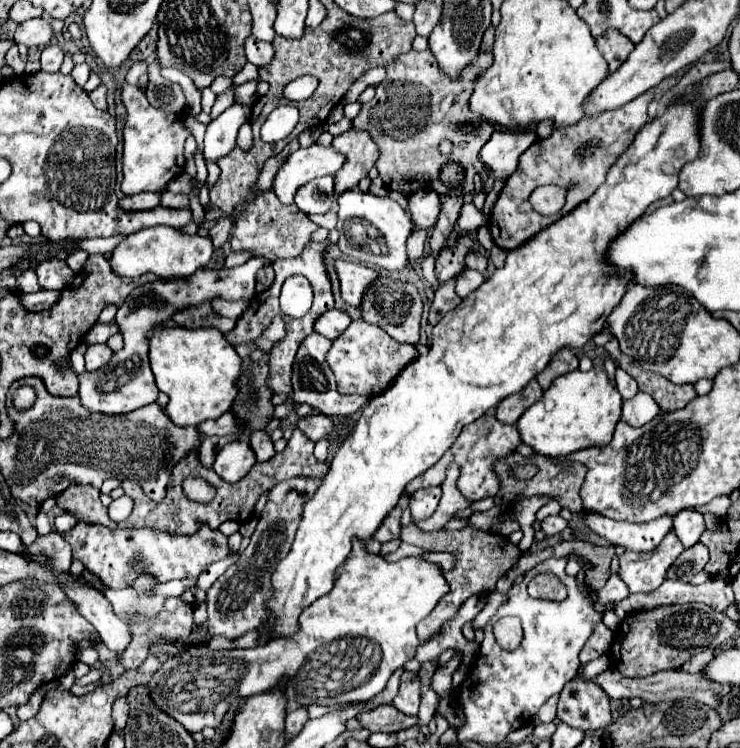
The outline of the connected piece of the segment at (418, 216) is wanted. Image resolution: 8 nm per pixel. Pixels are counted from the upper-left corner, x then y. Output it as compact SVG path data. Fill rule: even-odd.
M419 191L409 197L409 213L419 229L431 229L441 213L441 197L435 191Z

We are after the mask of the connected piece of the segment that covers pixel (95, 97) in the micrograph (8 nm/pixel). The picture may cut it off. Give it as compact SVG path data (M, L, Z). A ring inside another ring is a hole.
M99 85L95 91L89 93L91 95L91 101L97 109L107 109L107 87L105 85Z

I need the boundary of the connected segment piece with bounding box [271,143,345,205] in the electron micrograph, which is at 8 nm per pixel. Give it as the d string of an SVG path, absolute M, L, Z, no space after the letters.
M313 143L307 149L297 149L277 171L271 189L283 205L291 205L301 185L317 177L335 175L341 169L343 159L345 157L337 153L333 147L321 147L317 143Z

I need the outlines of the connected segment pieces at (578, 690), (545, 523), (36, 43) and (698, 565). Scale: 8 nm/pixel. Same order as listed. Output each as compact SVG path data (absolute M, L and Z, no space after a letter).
M581 673L565 683L557 717L577 729L591 731L611 723L611 699L593 681L587 681Z
M555 515L555 517L547 517L547 519L541 521L541 529L543 529L543 533L545 533L547 537L561 533L565 527L567 527L567 521L565 521L563 517L559 517L559 515Z
M31 19L17 27L13 39L15 39L15 43L25 45L25 47L43 47L43 45L47 47L51 35L53 35L53 31L51 31L47 19Z
M697 543L689 549L685 549L675 563L667 571L667 579L679 579L683 583L689 583L693 575L703 571L705 563L709 561L709 551L703 547L703 543Z

